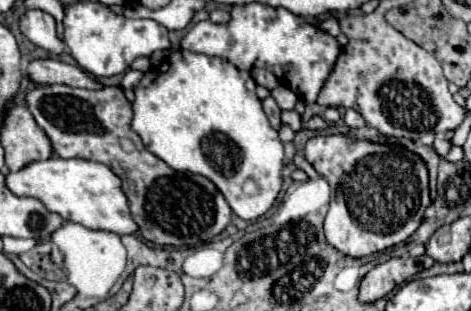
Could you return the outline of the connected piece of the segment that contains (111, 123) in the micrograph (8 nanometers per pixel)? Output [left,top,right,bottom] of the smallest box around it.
[25,85,231,247]

